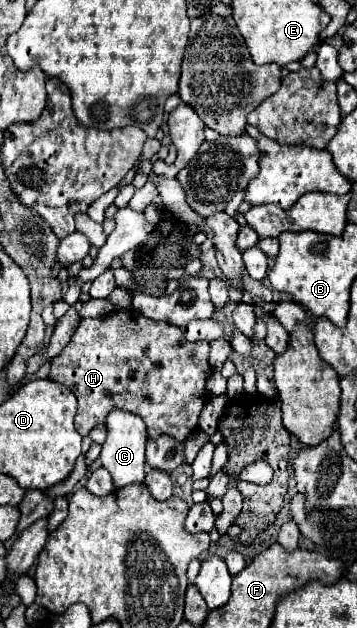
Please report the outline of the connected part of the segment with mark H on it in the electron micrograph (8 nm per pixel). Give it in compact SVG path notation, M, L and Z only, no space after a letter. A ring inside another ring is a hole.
M115 311L103 319L81 319L67 347L51 359L49 379L63 383L75 393L79 401L75 427L81 435L87 435L95 425L105 425L109 411L121 409L139 415L145 421L149 439L171 435L177 441L185 441L187 435L197 431L199 413L207 401L205 383L209 375L209 341L189 343L175 325L165 321L151 321L141 313Z

